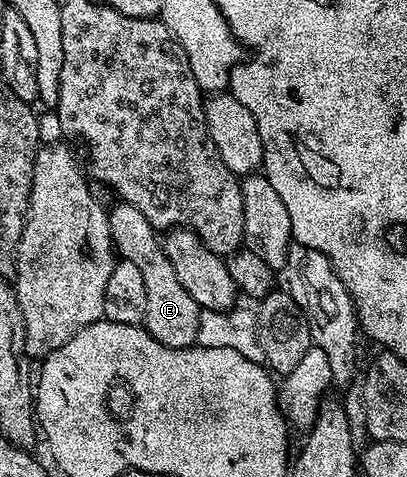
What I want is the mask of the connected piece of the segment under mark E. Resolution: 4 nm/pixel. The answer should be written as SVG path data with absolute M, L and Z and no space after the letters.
M123 201L117 202L117 204L116 208L111 208L108 211L110 237L115 254L120 259L130 261L130 265L134 265L142 272L142 281L146 284L146 313L143 326L162 345L174 349L193 346L198 337L198 321L202 308L196 304L194 297L190 297L190 293L186 293L186 289L182 289L182 281L178 281L178 273L174 273L174 265L170 265L170 257L166 257L164 244L157 228L152 227L150 221L146 221L146 217L142 217L142 213L138 213L138 209L134 209L134 205Z

